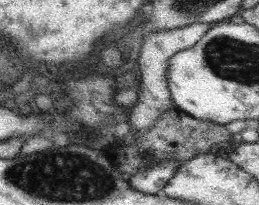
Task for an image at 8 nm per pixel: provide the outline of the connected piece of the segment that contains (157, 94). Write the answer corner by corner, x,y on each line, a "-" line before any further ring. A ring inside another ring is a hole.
193,23
185,25
185,27
177,27
177,29
153,31
153,33
143,37
137,57
140,73
140,77
137,80
140,83
135,90
135,103
129,108
128,114
131,132
137,133
137,131
143,131
143,129
155,125
159,115
171,108
172,103
169,90
167,90
167,80
165,80
167,59
173,57
173,53
189,49
190,46
195,45
201,39
201,36
206,31
209,31
213,25
214,23

